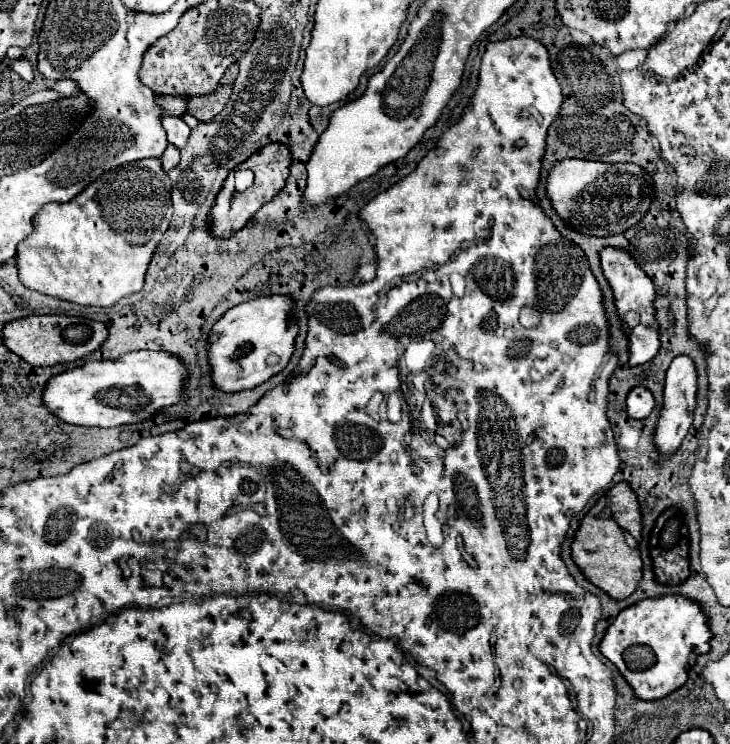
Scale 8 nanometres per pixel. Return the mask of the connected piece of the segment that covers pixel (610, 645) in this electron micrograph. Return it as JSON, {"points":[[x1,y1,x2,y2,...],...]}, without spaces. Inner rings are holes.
{"points":[[662,595,642,599,640,603,620,611,600,643,600,653,618,667,618,671,632,685,636,697,660,699,686,683,694,659,700,653,706,653,710,639,712,631,708,627,708,615,704,615,702,607,694,599,684,595],[634,645,648,645,654,651,656,661,630,659,628,651,632,651]]}

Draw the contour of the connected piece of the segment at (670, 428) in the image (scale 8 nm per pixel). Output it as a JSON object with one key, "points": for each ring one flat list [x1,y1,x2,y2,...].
{"points":[[678,355,666,371,664,407,660,411,660,419,658,419,658,425,656,425,656,447,658,447,660,453,664,453,664,455,674,453,680,447,688,429,692,427,692,415,694,415,694,409,696,409,696,391,698,391,696,365,692,363,692,357]]}

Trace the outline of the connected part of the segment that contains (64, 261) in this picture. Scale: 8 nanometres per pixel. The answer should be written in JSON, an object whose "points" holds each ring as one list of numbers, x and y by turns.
{"points":[[140,159,136,163,116,167,90,183,72,201,48,203,40,209,34,219,34,233,18,247,18,277,24,287,62,301,76,305,112,307,122,297,142,291,146,269,156,245,170,225,170,219,170,177,162,169,160,159]]}

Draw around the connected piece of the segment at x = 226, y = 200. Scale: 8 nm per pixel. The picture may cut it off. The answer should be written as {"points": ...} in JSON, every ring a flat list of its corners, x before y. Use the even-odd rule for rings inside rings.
{"points":[[268,143,264,145,260,151,256,151,250,159,246,159,244,163,238,165,238,169,252,169,254,171,254,185,250,189,246,189,244,193,238,193,234,189,234,173,230,173,224,181,224,187,220,189,218,197,216,197,216,205,212,207,212,231,218,237,228,237,234,231,242,229,250,217,268,201,272,201,272,197,276,193,282,191,286,179,288,179,288,171,290,171,290,163,292,163,292,151,288,151,288,145,284,143]]}

